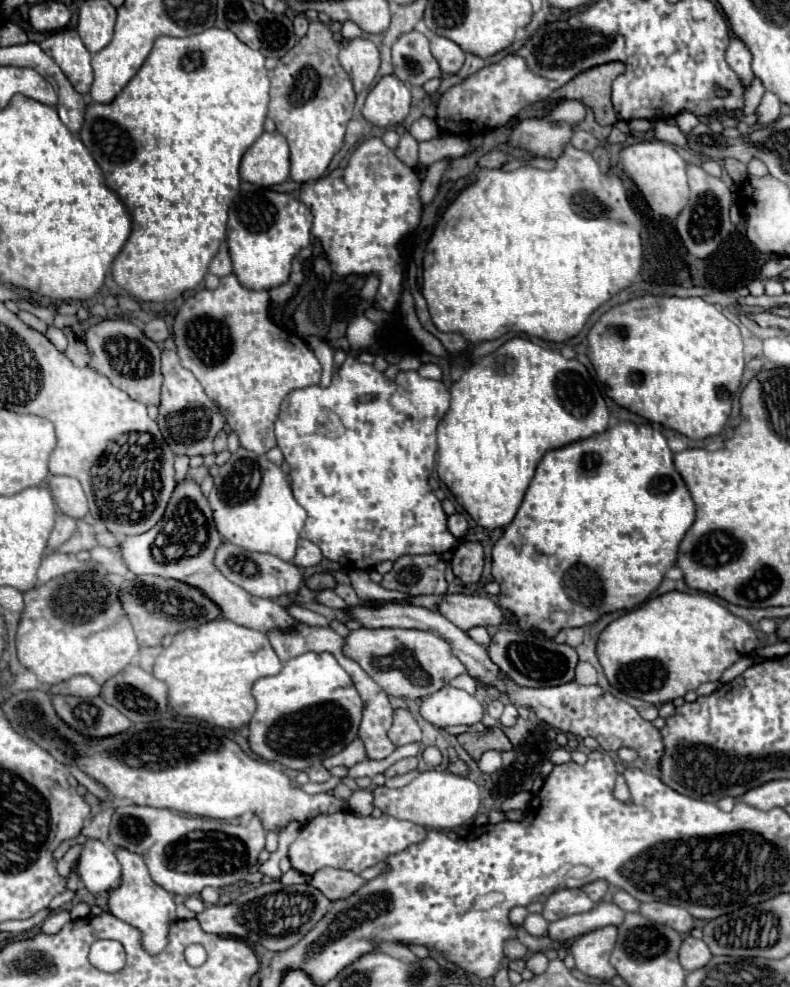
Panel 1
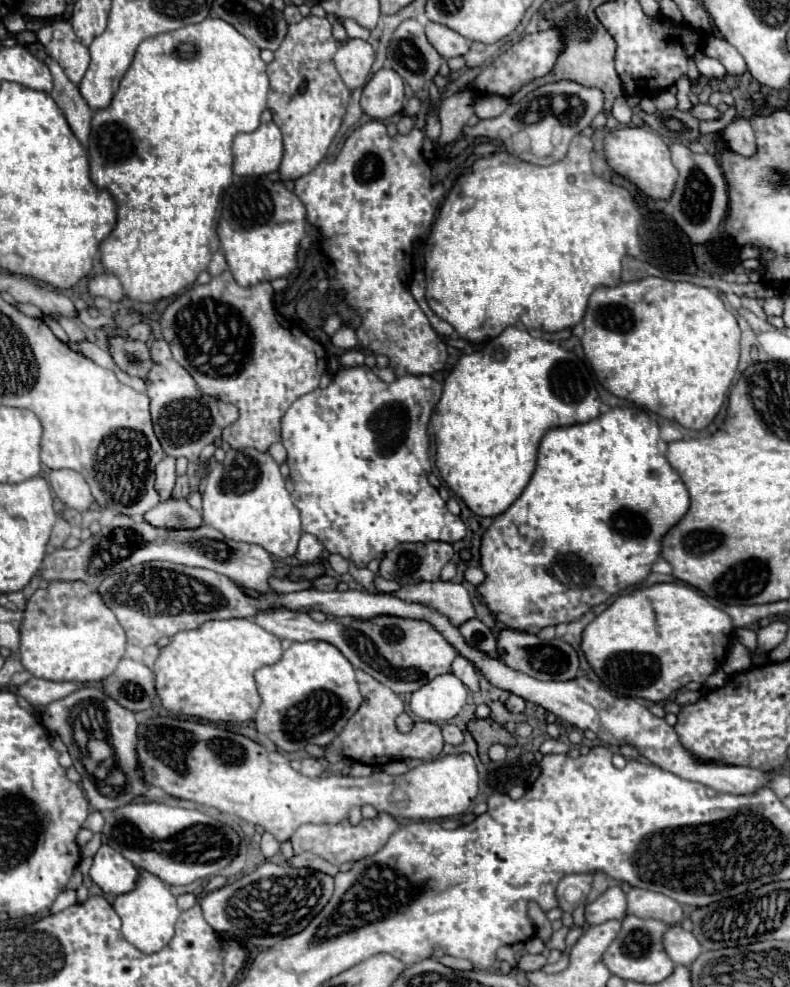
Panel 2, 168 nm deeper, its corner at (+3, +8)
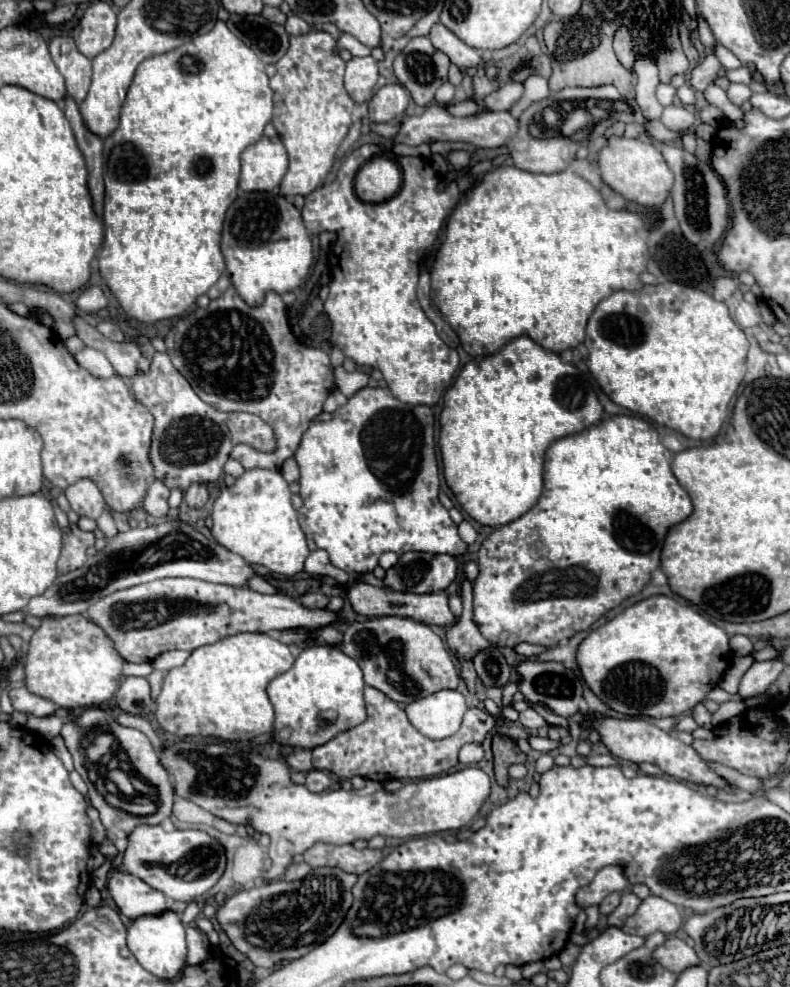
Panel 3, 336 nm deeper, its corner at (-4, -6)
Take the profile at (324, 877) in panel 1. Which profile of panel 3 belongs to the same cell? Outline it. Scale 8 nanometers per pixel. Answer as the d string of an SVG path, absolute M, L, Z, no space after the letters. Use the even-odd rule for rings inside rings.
M300 862L300 864L290 864L286 874L284 874L284 880L292 882L292 880L298 880L298 878L304 878L312 868L306 864L306 862Z

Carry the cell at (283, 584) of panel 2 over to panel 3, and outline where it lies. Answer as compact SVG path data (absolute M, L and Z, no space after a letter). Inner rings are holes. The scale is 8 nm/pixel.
M254 575L252 578L250 578L248 586L252 590L262 594L274 594L274 592L276 592L276 588L274 588L274 586L272 586L268 580L259 575Z

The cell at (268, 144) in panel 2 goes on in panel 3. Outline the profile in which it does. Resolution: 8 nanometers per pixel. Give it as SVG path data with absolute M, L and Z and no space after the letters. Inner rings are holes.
M264 136L256 144L248 146L240 158L240 188L244 192L270 192L280 184L288 170L288 154L278 136Z

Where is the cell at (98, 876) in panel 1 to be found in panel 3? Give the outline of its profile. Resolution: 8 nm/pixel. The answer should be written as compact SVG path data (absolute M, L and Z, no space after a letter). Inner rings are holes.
M114 872L108 880L108 890L118 910L130 920L136 920L146 914L156 916L168 910L166 896L162 892L150 888L146 882L128 872Z

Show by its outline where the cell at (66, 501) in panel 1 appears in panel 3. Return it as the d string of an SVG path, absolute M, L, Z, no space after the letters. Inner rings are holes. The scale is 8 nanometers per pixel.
M78 480L76 484L68 486L64 490L72 510L80 516L98 520L98 516L102 514L102 510L106 508L106 502L98 490L98 486L90 480Z

